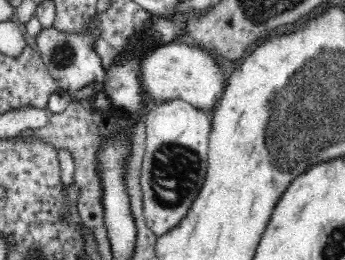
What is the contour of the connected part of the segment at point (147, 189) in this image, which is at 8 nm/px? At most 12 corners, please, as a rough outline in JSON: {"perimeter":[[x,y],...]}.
{"perimeter":[[149,110],[142,212],[158,238],[183,221],[207,175],[211,113]]}

